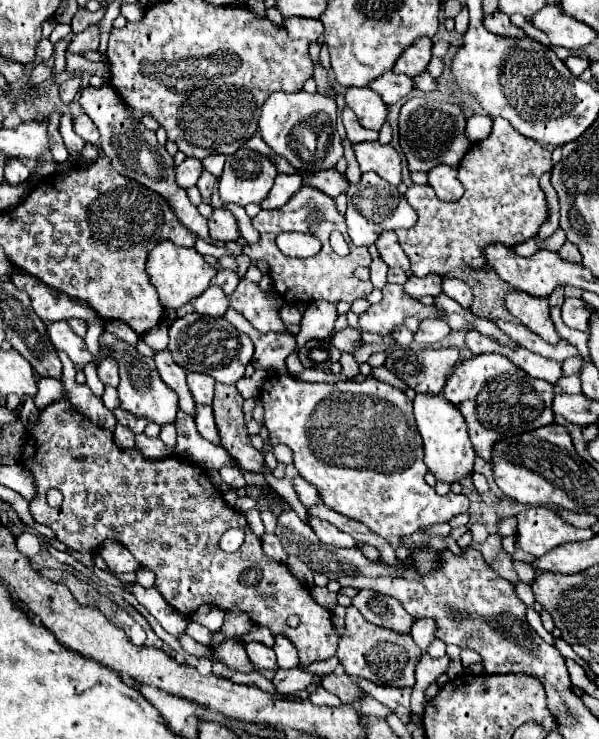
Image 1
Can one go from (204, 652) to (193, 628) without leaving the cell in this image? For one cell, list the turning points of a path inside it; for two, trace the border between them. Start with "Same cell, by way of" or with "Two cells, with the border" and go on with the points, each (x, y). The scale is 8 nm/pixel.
Two cells, with the border (184, 633), (187, 634), (187, 636), (194, 638), (197, 642), (204, 644), (205, 646), (210, 645)

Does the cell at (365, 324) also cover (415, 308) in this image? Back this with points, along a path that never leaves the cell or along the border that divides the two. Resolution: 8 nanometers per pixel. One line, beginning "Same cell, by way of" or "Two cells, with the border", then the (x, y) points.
Same cell, by way of (392, 312)

